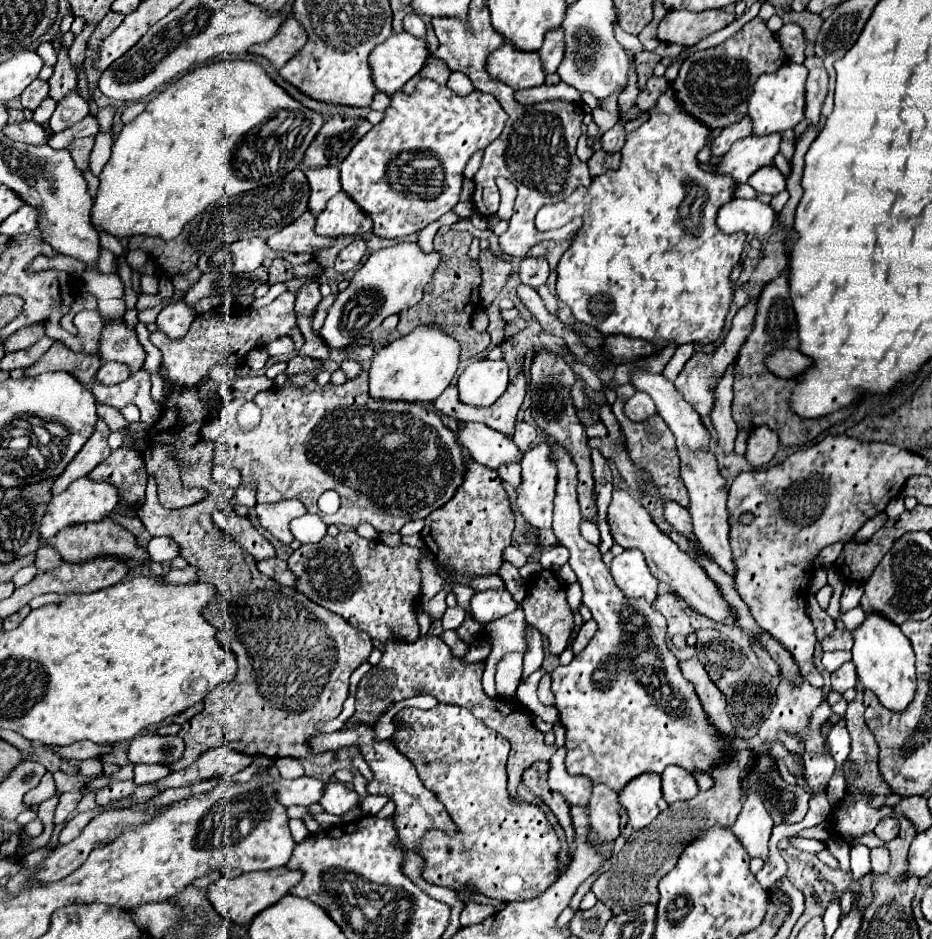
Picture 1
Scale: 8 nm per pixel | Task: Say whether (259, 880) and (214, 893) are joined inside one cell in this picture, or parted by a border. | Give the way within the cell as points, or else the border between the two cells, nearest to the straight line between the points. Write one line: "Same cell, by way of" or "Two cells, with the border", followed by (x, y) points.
Same cell, by way of (238, 900)

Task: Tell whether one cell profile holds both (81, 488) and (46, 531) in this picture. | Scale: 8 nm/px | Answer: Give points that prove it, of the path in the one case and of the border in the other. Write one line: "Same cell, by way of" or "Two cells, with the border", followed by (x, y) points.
Same cell, by way of (53, 526)

